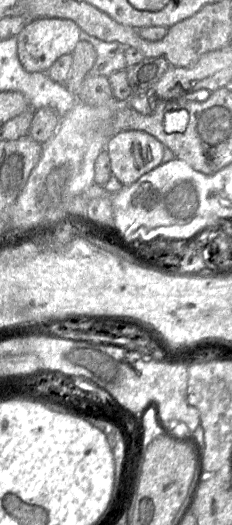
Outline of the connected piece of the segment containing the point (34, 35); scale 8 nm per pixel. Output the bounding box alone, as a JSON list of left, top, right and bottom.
[17,19,82,72]

